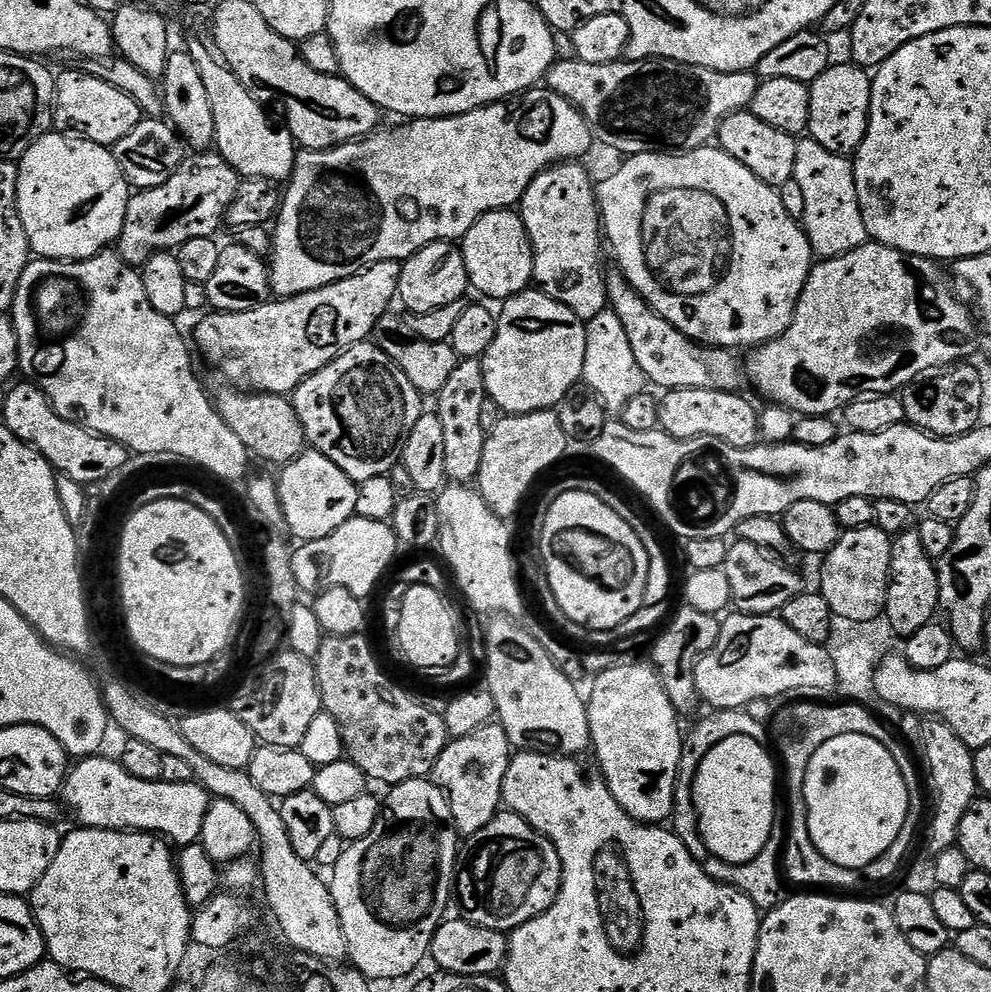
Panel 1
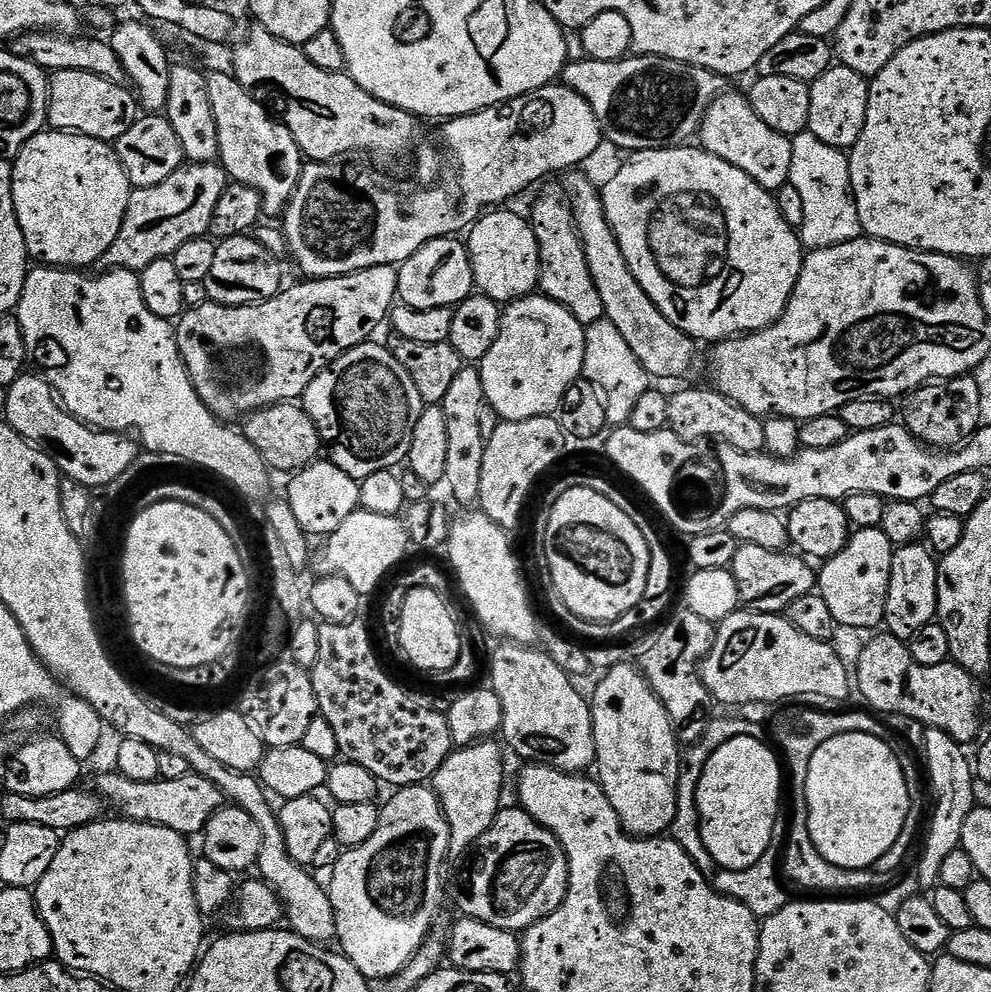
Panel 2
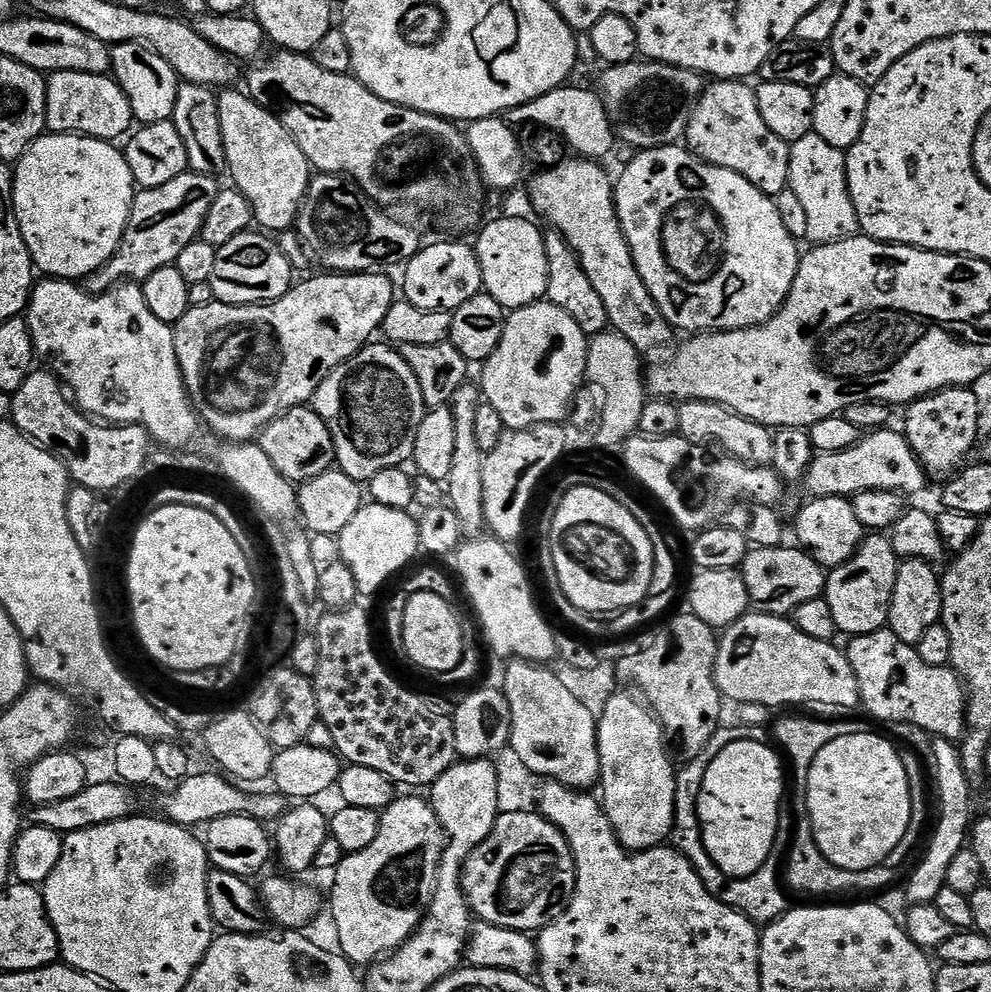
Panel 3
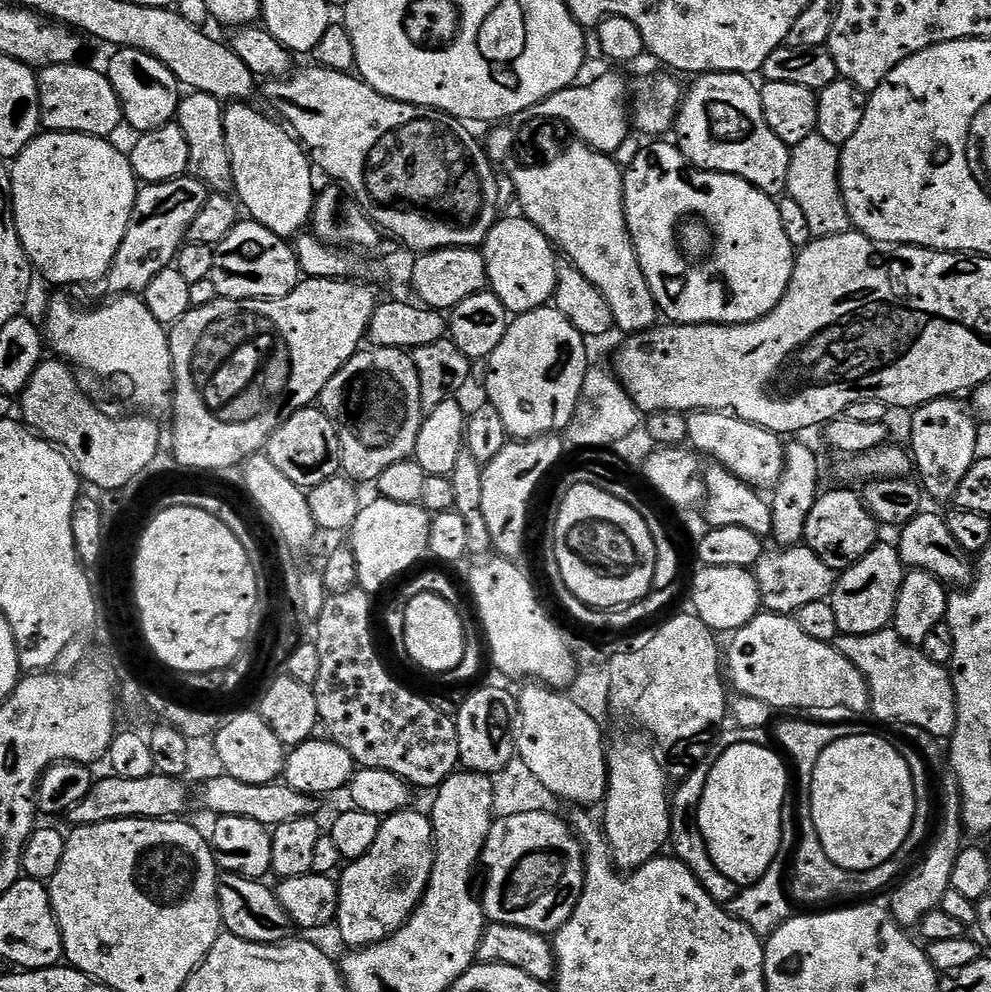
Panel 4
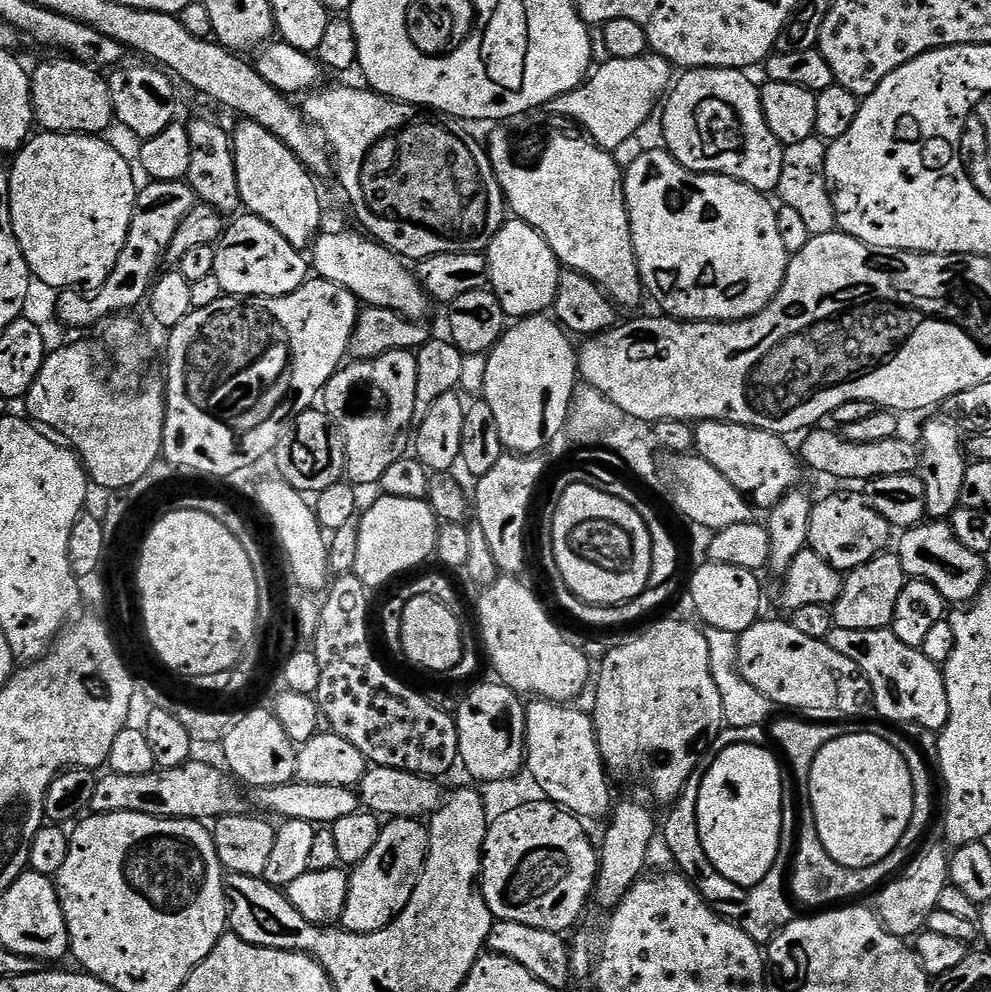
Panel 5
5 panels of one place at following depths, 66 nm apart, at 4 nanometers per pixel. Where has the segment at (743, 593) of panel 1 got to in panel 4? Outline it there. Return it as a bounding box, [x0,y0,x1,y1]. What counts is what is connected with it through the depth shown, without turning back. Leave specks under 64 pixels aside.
[754,546,837,614]

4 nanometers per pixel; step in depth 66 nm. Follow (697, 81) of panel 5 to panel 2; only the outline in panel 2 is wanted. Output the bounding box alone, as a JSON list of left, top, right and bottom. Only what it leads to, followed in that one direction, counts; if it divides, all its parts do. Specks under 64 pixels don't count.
[698,90,792,190]

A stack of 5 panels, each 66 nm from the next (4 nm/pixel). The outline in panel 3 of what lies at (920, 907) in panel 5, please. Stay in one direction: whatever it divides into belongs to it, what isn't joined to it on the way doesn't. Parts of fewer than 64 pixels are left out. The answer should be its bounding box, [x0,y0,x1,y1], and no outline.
[904,739,973,905]

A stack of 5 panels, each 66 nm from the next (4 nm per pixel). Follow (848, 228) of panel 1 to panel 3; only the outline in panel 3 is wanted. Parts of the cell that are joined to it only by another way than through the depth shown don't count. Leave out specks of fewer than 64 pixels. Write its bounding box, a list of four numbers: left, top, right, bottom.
[788,132,860,245]

